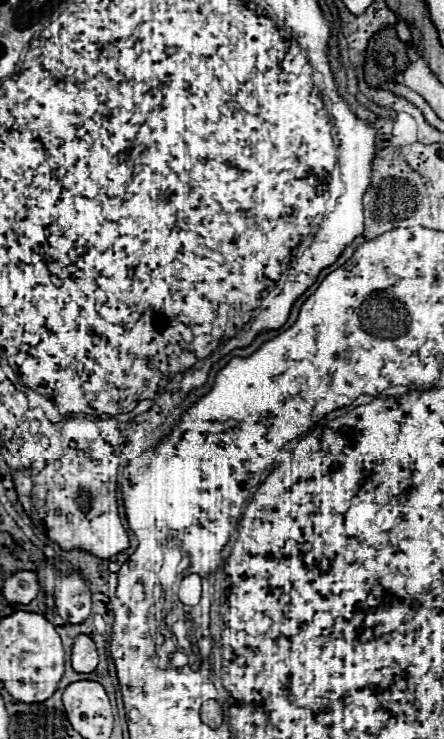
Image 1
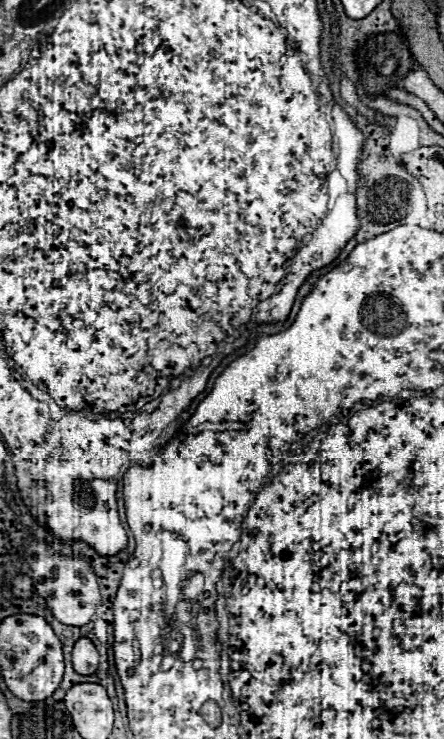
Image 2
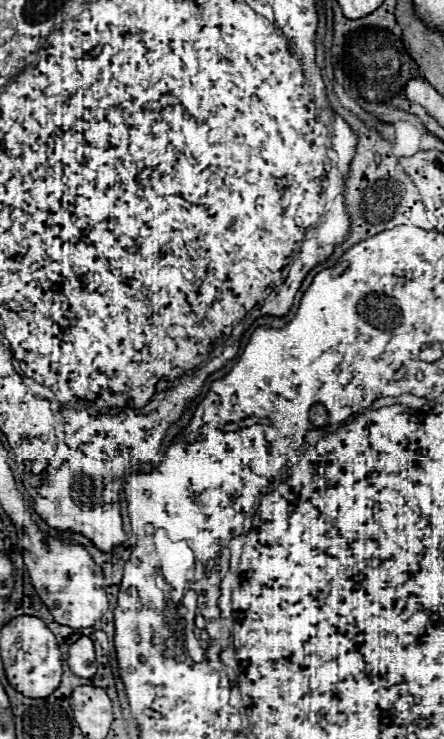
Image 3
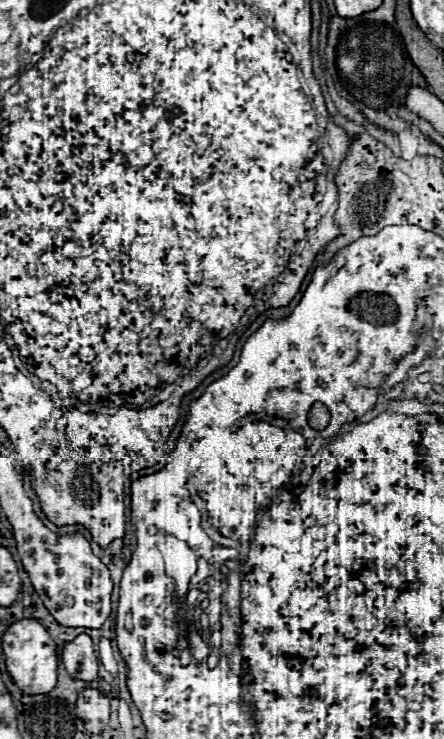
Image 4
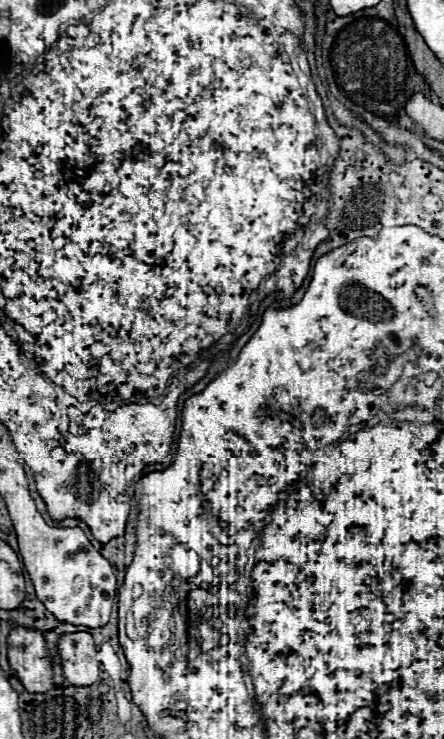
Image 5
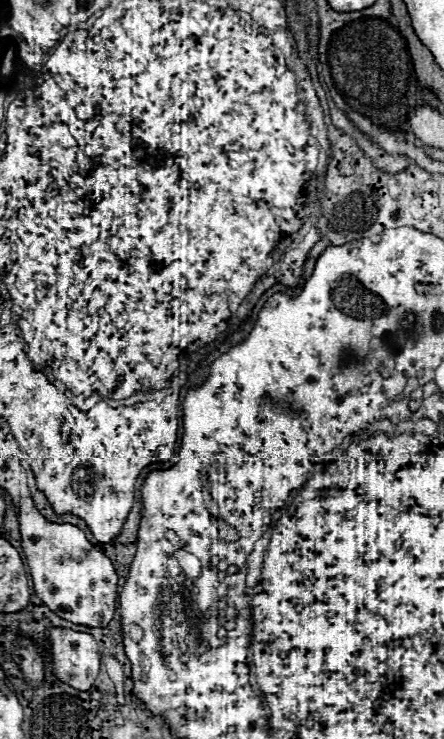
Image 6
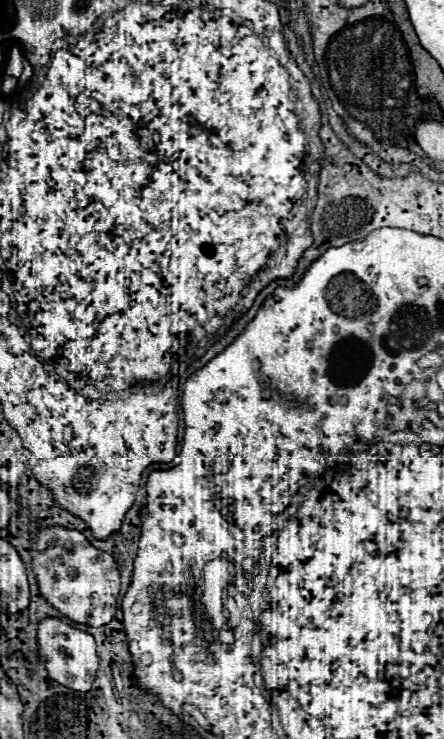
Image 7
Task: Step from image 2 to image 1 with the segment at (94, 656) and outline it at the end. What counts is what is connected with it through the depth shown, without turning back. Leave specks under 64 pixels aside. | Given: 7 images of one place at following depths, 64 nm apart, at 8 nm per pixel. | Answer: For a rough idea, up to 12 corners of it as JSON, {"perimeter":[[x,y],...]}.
{"perimeter":[[86,634],[72,646],[72,666],[80,674],[94,672],[98,650]]}

